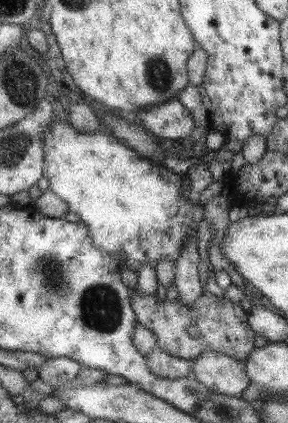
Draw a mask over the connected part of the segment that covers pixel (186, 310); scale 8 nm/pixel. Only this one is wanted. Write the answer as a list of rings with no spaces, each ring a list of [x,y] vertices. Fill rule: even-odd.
[[[131,290],[130,304],[136,320],[142,327],[152,331],[156,337],[156,345],[176,358],[192,359],[200,356],[204,350],[212,350],[233,358],[234,360],[243,362],[248,356],[248,352],[252,352],[254,347],[254,332],[248,328],[248,314],[246,314],[246,306],[244,304],[232,303],[228,298],[223,297],[218,300],[216,296],[203,293],[198,296],[190,306],[180,304],[180,300],[168,300],[165,298],[158,298],[156,294],[138,294]]]

